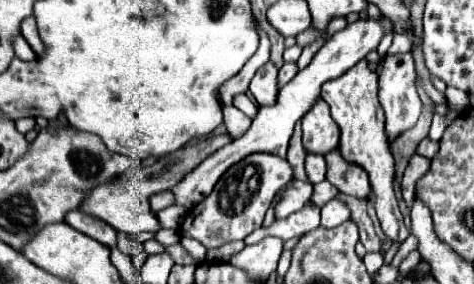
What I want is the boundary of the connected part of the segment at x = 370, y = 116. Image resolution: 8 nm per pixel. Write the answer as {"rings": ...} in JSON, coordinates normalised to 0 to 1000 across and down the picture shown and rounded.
{"rings":[[[757,215],[745,229],[732,257],[724,257],[711,278],[698,278],[681,299],[677,342],[694,363],[698,377],[698,412],[719,454],[719,496],[715,496],[715,532],[719,546],[741,567],[762,581],[778,609],[778,637],[791,680],[791,736],[795,764],[804,778],[808,820],[829,842],[850,856],[850,842],[863,827],[850,764],[838,729],[838,701],[829,680],[829,609],[833,609],[833,560],[825,546],[825,504],[812,475],[812,426],[808,426],[808,377],[795,356],[795,320],[800,320],[800,271],[787,257],[774,229],[774,215]]]}

